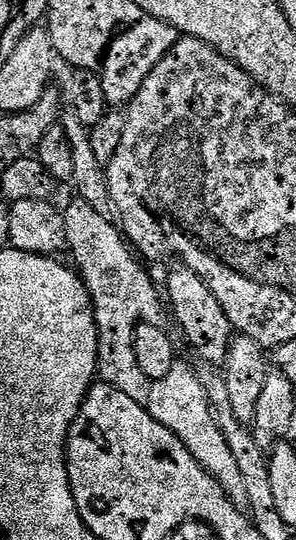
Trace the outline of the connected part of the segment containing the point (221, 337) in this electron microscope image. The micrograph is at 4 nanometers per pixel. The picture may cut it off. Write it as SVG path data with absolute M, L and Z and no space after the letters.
M180 265L167 278L167 290L165 286L165 298L169 303L169 310L175 313L175 322L183 333L183 338L195 349L195 354L203 364L221 364L227 358L227 352L231 347L233 331L229 324L229 316L225 316L225 308L213 296L209 284L197 276L185 265Z

